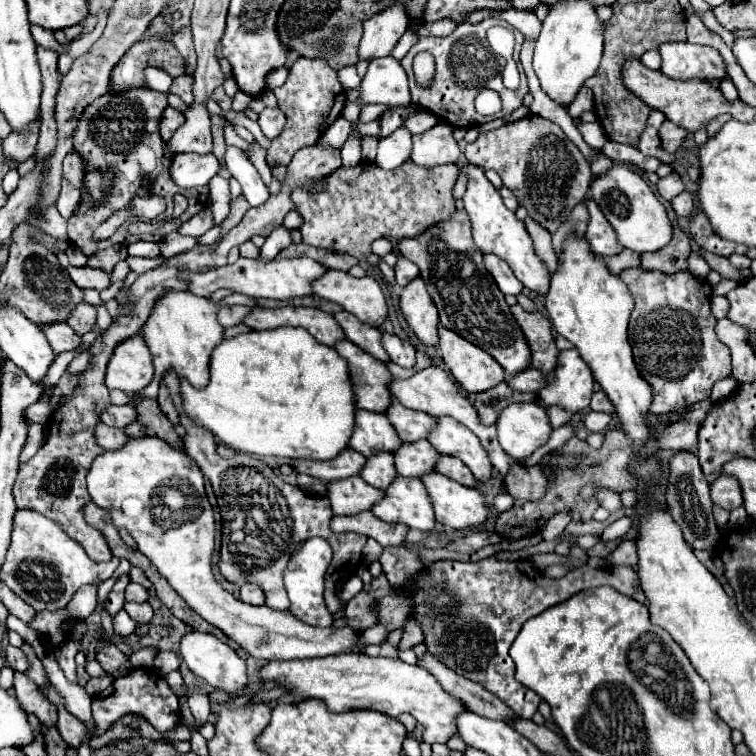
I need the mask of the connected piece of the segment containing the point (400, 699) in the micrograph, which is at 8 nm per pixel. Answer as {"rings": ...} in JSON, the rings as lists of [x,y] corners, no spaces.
{"rings":[[[339,653],[331,657],[321,657],[321,659],[305,659],[305,661],[269,661],[261,669],[261,681],[277,679],[281,687],[289,689],[293,695],[303,697],[307,695],[309,699],[321,699],[333,713],[343,713],[343,711],[353,711],[353,709],[373,709],[379,713],[385,713],[389,717],[399,717],[401,713],[411,713],[419,723],[425,725],[425,735],[423,741],[433,745],[433,743],[447,743],[451,737],[457,735],[457,715],[465,713],[467,707],[455,699],[451,693],[447,693],[441,683],[423,667],[419,665],[407,665],[401,659],[385,659],[385,657],[363,657],[355,653]]]}

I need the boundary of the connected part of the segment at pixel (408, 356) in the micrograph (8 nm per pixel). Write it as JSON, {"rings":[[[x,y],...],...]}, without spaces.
{"rings":[[[383,333],[385,351],[391,355],[393,363],[401,367],[415,367],[415,347],[407,341],[401,341],[397,335]]]}

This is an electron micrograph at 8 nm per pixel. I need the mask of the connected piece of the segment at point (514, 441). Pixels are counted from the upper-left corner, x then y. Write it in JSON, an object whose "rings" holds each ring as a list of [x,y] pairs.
{"rings":[[[517,403],[501,411],[497,419],[499,445],[517,459],[529,459],[551,437],[547,409],[541,403]]]}

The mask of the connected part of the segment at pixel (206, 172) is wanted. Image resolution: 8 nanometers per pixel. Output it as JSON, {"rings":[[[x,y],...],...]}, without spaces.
{"rings":[[[177,153],[171,161],[169,175],[171,181],[181,189],[205,187],[219,171],[219,161],[213,153],[197,155],[197,153]]]}

